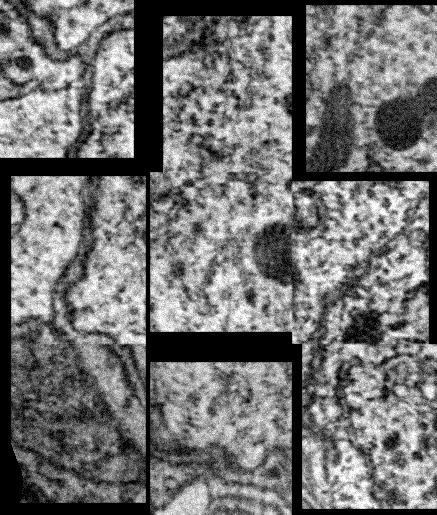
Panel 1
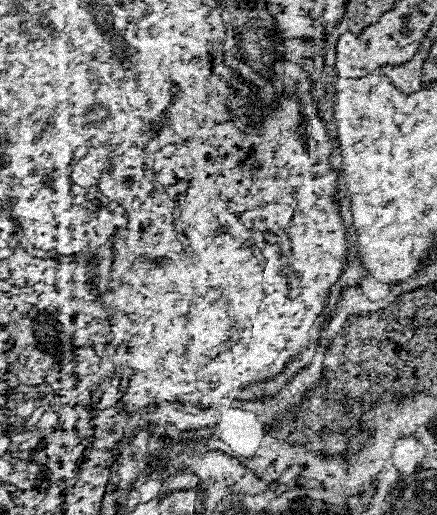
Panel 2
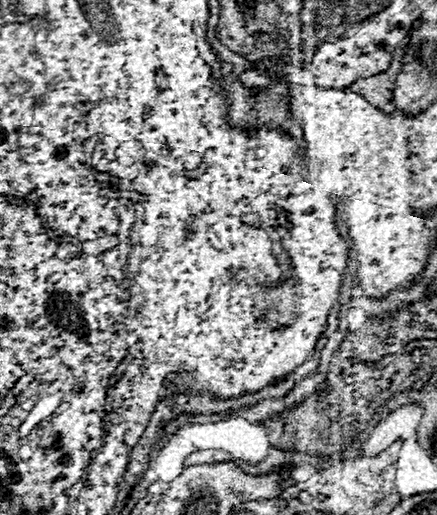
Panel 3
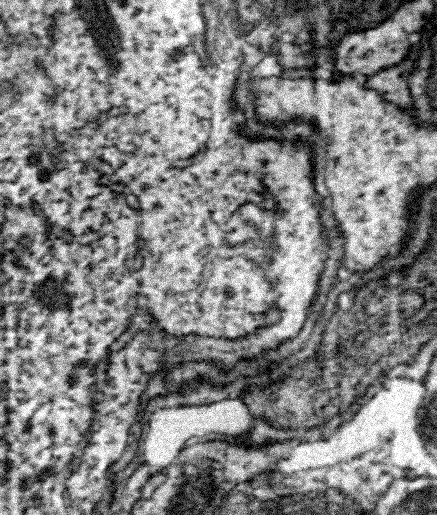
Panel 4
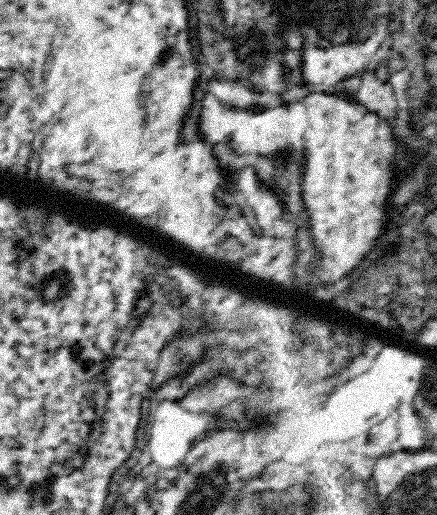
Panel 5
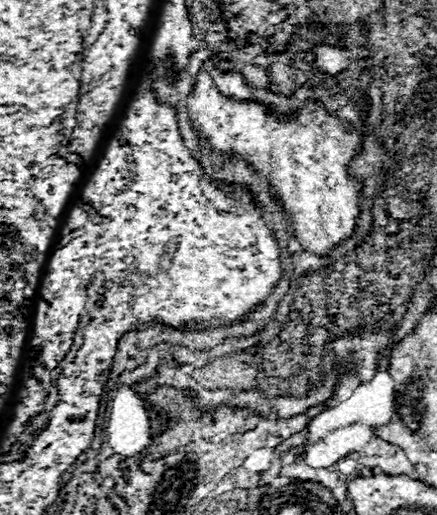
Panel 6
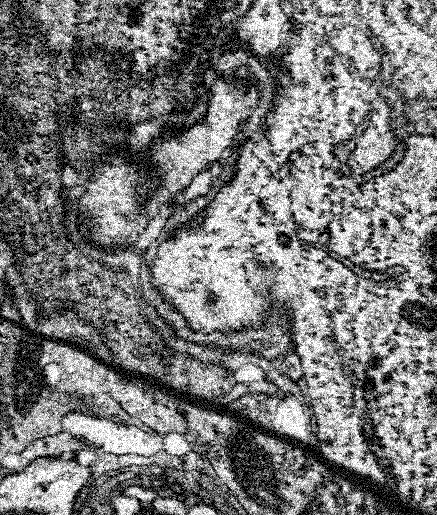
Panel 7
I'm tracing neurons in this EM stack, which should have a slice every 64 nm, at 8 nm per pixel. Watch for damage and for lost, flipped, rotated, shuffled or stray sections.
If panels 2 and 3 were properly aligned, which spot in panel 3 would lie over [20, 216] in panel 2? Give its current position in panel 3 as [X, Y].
[40, 201]

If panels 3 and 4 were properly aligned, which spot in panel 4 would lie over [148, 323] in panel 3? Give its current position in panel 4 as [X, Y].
[144, 310]

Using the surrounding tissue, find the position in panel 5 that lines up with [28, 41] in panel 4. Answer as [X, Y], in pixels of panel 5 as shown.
[24, 67]

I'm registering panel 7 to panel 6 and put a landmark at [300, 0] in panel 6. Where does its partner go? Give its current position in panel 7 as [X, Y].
[118, 11]

